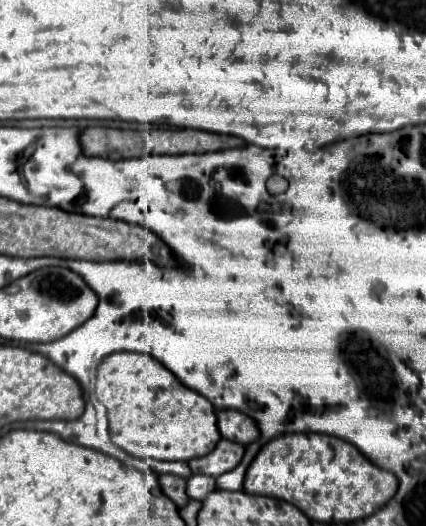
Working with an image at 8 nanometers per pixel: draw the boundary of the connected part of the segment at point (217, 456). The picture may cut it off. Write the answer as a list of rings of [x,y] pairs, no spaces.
[[[223,438],[223,440],[219,440],[219,444],[215,446],[213,452],[209,452],[203,458],[193,458],[189,462],[189,466],[191,466],[193,474],[207,474],[207,476],[217,478],[217,476],[233,470],[241,462],[243,454],[245,454],[243,444]]]

